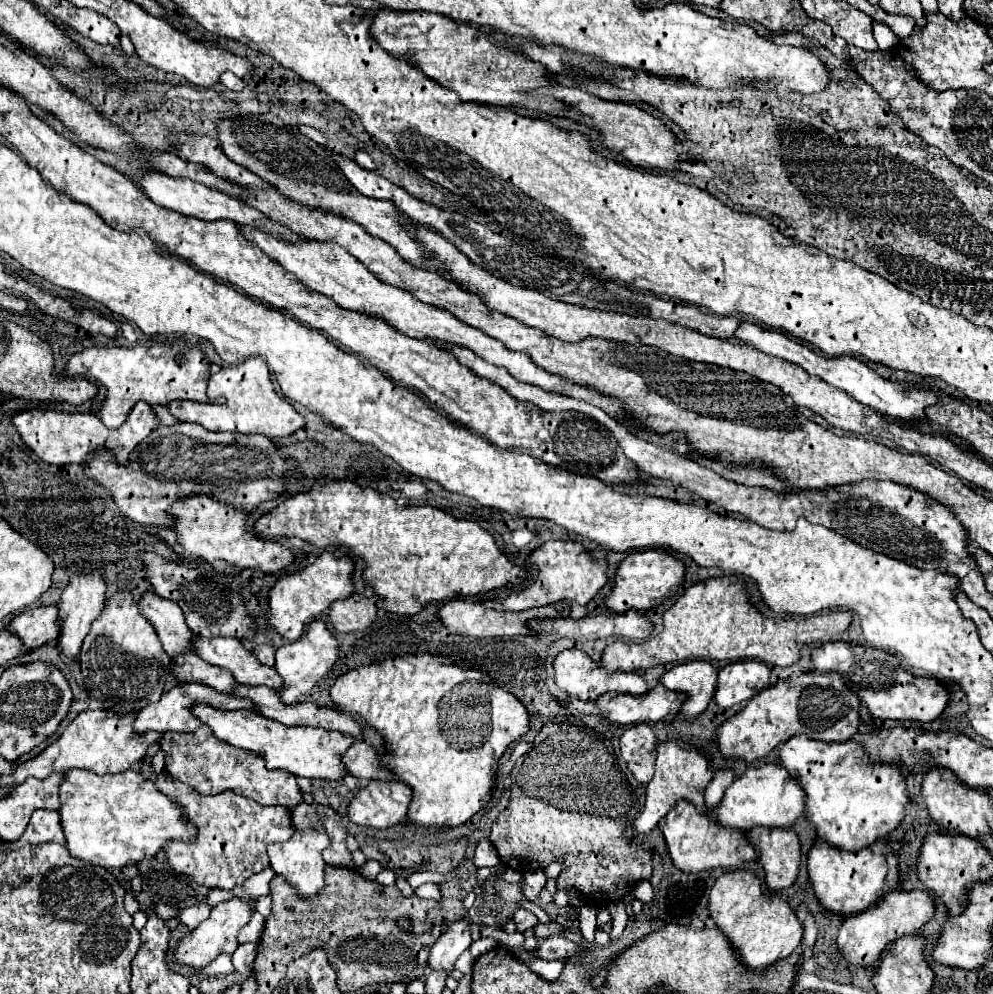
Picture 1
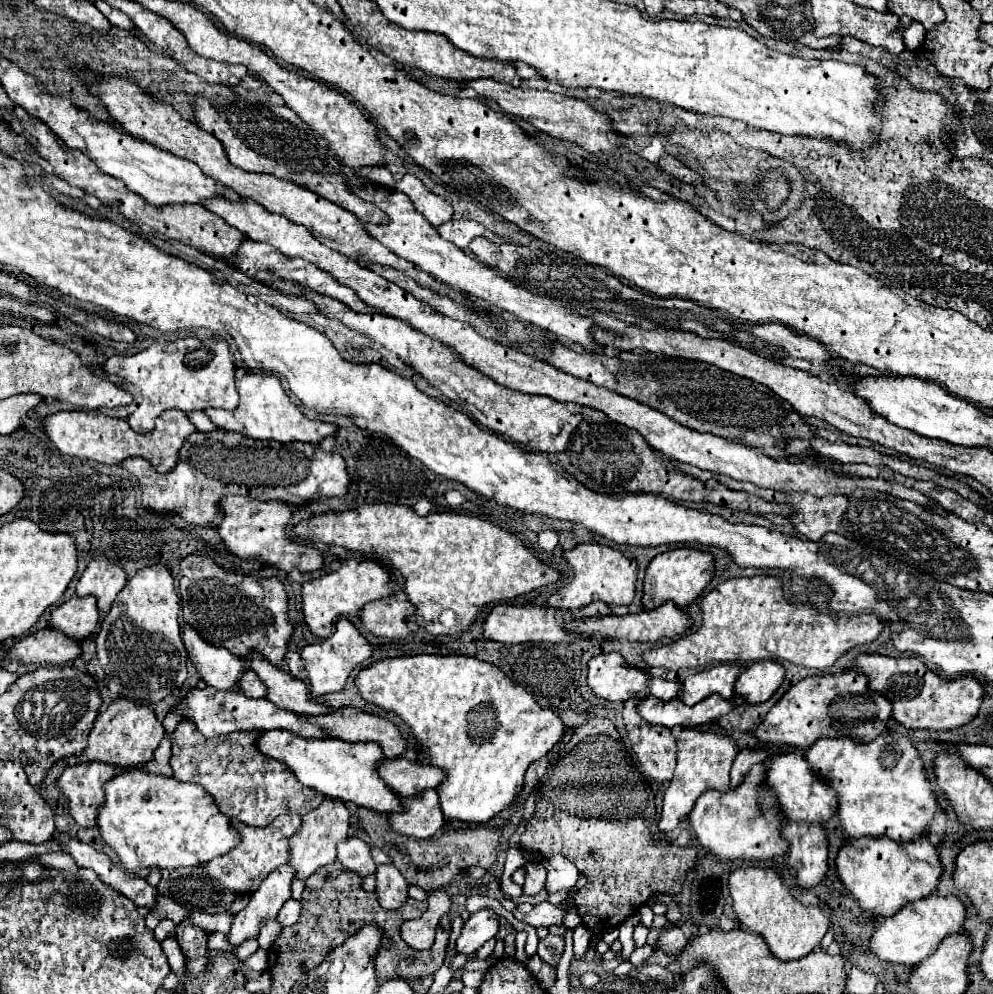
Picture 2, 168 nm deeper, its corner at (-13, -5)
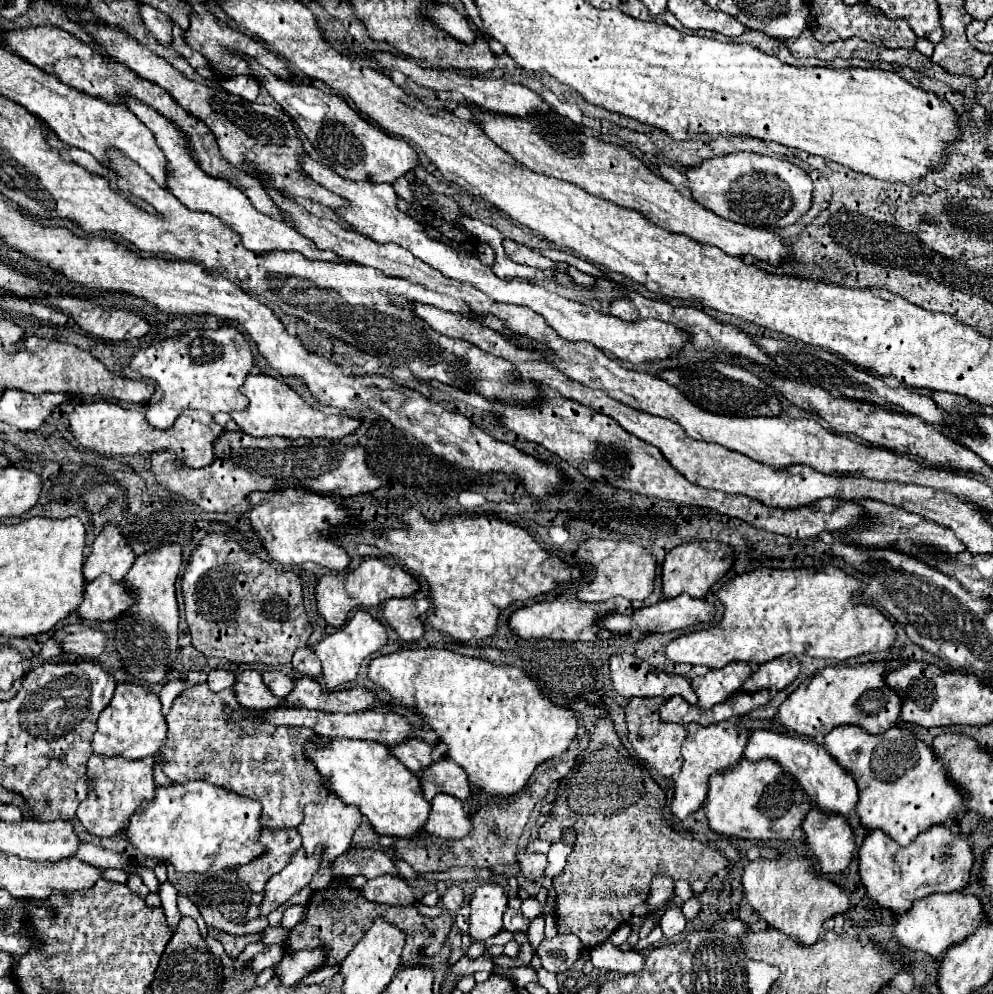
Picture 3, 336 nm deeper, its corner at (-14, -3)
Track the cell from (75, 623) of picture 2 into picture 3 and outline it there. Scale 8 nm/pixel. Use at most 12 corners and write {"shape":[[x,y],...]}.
{"shape":[[124,582],[86,584],[82,620],[114,620],[132,604]]}

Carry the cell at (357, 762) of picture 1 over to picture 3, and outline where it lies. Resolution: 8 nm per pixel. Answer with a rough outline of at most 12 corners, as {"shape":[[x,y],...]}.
{"shape":[[452,758],[420,774],[426,800],[472,796],[464,768]]}

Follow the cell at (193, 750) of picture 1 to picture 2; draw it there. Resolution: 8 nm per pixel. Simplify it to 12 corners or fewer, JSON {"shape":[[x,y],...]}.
{"shape":[[175,730],[171,768],[225,816],[267,826],[323,794],[255,748],[257,730]]}

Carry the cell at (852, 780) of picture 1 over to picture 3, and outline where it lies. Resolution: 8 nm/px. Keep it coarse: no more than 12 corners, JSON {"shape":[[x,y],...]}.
{"shape":[[838,726],[868,832],[908,846],[968,812],[926,742]]}

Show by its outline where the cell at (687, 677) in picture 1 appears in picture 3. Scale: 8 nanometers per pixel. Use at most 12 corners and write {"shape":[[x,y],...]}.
{"shape":[[732,662],[692,680],[698,706],[740,692],[752,668]]}

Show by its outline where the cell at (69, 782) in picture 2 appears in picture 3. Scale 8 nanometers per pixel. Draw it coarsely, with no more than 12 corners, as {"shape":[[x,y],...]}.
{"shape":[[92,754],[82,826],[116,836],[154,796],[154,756]]}

